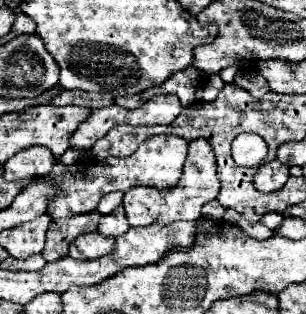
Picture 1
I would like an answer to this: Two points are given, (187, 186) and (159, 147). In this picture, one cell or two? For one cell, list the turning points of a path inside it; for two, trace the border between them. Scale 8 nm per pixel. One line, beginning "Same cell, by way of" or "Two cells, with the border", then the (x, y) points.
Two cells, with the border (124, 192), (136, 185), (152, 186), (158, 189), (173, 187), (180, 180), (185, 158), (187, 157), (189, 142)

